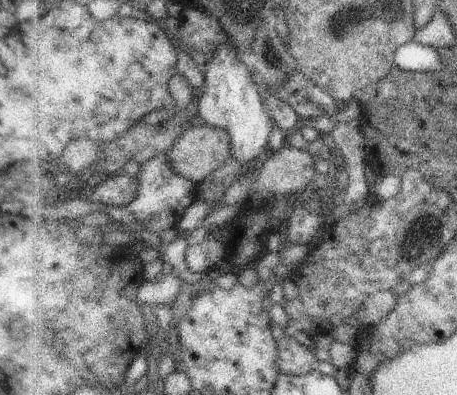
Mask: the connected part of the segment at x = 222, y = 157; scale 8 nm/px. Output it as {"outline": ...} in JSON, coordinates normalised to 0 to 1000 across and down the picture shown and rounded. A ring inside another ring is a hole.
{"outline":[[[446,311],[438,322],[418,324],[365,387],[374,400],[374,415],[383,420],[392,441],[440,466],[510,400],[510,344],[505,344],[505,329],[470,324]]]}

